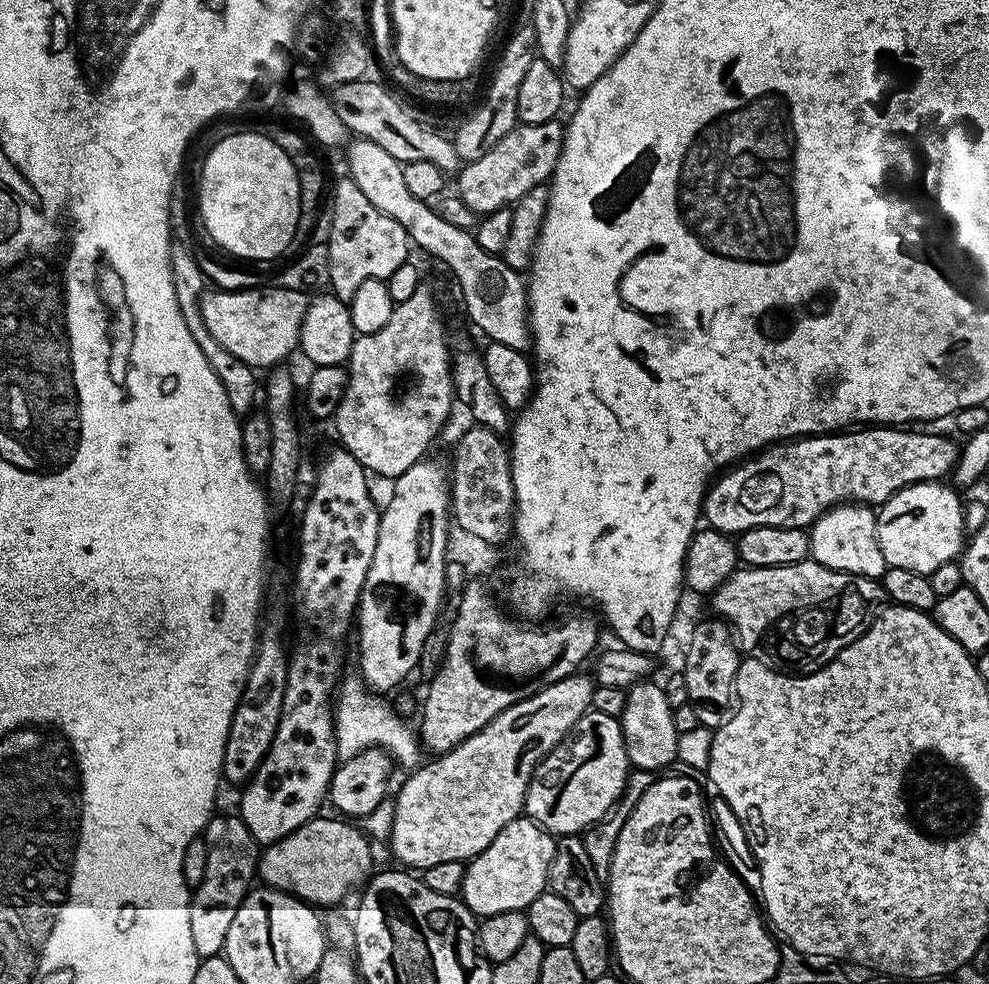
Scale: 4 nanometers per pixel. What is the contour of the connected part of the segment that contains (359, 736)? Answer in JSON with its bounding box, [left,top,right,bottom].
[334,679,422,765]

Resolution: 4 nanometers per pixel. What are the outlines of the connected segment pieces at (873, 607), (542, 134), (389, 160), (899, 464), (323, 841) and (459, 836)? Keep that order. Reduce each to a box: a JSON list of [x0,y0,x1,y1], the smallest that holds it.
[[710,558,886,654],[455,119,565,214],[347,138,530,352],[703,426,958,534],[259,819,373,906],[390,674,596,872]]

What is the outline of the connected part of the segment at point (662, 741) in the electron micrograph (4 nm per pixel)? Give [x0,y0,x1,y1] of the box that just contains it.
[618,682,680,773]

